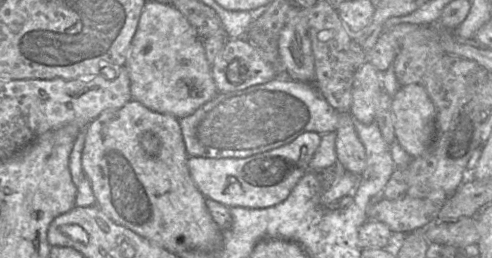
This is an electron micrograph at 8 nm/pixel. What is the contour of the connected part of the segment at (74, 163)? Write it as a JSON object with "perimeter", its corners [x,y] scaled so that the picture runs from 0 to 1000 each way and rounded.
{"perimeter":[[[165,508],[150,550],[140,609],[140,655],[146,698],[157,729],[154,798],[179,802],[195,795],[185,709],[167,655],[167,585],[173,547],[173,512]]]}

